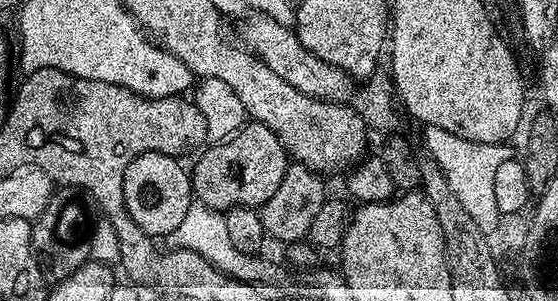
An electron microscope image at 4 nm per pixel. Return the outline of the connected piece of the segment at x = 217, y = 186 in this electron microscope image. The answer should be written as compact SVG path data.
M254 121L245 122L237 132L230 138L224 139L223 142L216 142L214 145L208 146L199 157L195 168L192 166L189 171L194 198L213 211L224 213L233 207L256 209L262 207L265 201L269 201L269 197L273 197L273 193L277 193L277 185L281 185L289 166L289 156L281 145L277 133L273 133L273 129Z

